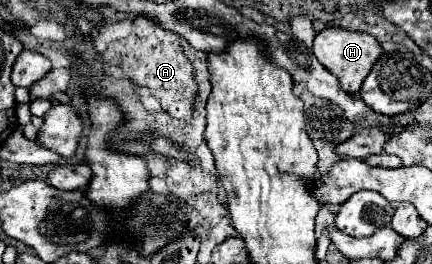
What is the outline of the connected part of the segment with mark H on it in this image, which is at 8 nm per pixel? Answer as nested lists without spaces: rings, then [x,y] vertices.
[[[324,28],[322,32],[316,34],[312,52],[318,58],[318,62],[326,66],[326,70],[332,72],[340,80],[340,86],[346,92],[358,92],[364,78],[370,74],[370,68],[380,58],[382,46],[374,36],[364,34],[364,32],[352,32],[344,28]]]

